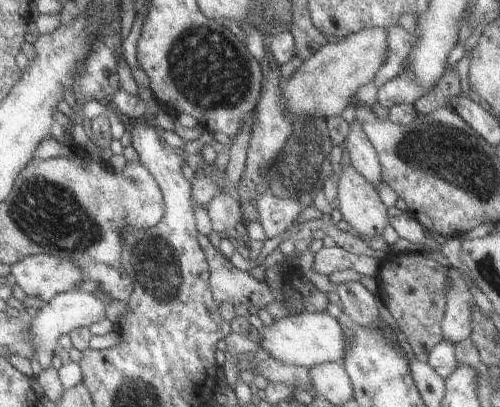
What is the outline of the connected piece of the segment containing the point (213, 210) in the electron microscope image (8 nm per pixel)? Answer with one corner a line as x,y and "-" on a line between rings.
226,192
215,194
204,209
209,217
211,228
215,232
233,229
241,223
241,207

